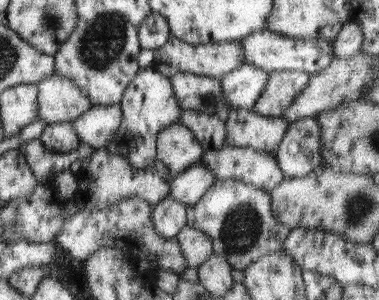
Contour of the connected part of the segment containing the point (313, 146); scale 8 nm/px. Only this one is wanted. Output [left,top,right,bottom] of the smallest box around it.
[273,117,322,179]

